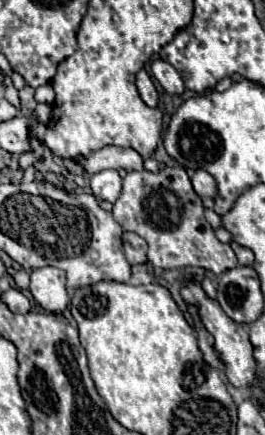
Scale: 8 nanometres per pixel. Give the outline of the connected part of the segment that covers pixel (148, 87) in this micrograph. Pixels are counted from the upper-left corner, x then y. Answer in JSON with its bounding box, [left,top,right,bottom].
[135,70,157,108]

